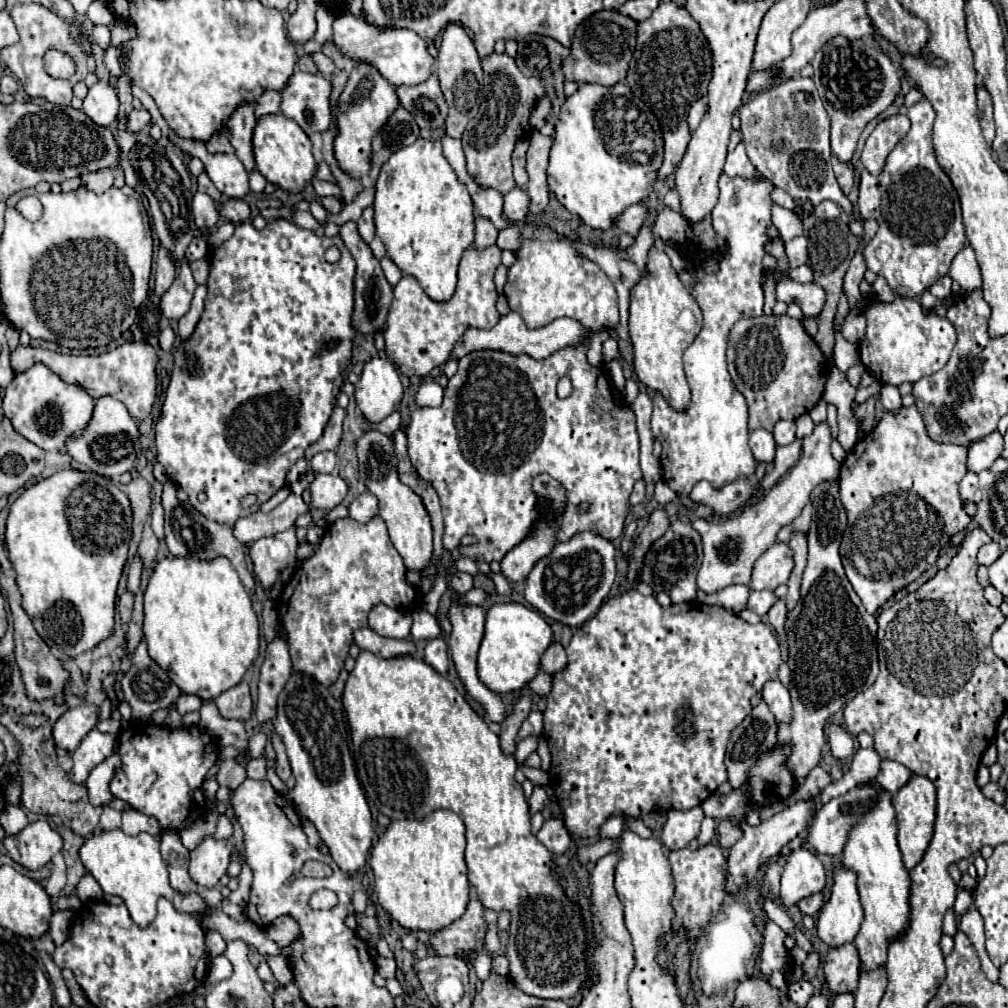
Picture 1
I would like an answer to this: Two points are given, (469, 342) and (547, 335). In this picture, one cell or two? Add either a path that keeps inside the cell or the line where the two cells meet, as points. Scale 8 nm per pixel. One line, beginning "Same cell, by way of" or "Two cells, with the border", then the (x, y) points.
Same cell, by way of (510, 344)

